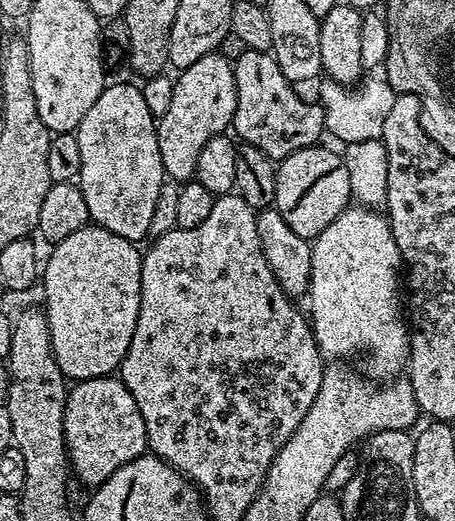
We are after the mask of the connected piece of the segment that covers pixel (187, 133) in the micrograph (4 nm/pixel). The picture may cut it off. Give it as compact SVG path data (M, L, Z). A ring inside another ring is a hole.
M224 52L208 53L191 67L176 74L173 86L175 92L167 115L157 121L159 159L165 168L168 180L184 183L194 180L195 163L203 152L207 139L222 136L232 126L237 106L237 88L233 74L233 61L224 57Z

